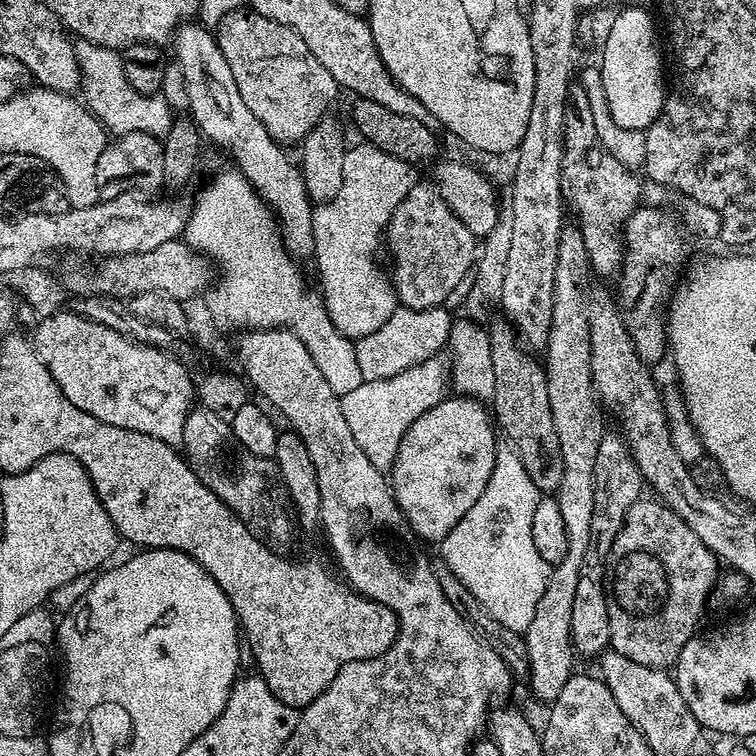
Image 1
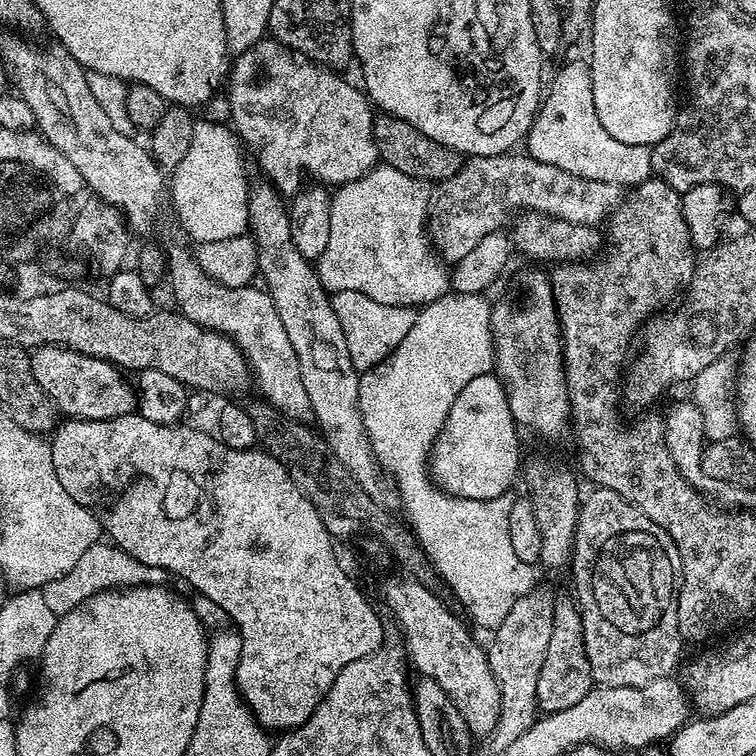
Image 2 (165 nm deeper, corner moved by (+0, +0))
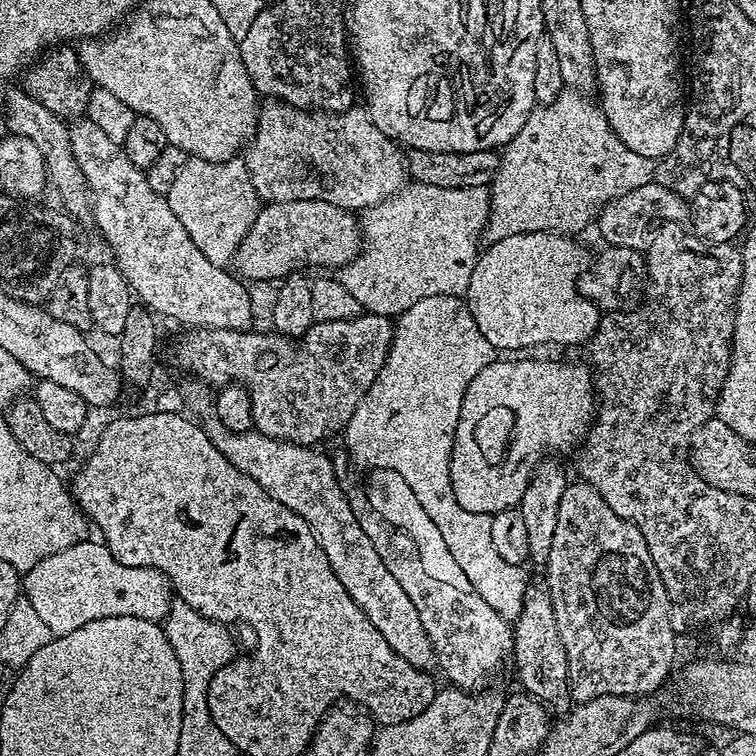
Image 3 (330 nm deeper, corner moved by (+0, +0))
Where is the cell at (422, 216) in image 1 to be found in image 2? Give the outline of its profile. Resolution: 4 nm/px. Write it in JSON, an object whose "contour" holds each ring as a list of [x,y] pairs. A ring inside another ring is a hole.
{"contour":[[[516,155],[474,156],[465,159],[458,174],[454,174],[454,178],[441,180],[431,189],[428,197],[428,239],[432,241],[436,255],[445,265],[457,265],[478,242],[481,242],[482,238],[492,233],[499,233],[507,216],[512,218],[523,211],[541,212],[571,224],[600,226],[620,205],[622,188],[619,184],[582,178],[566,170],[558,170],[558,166],[546,166],[546,162],[538,162],[533,156]]]}

